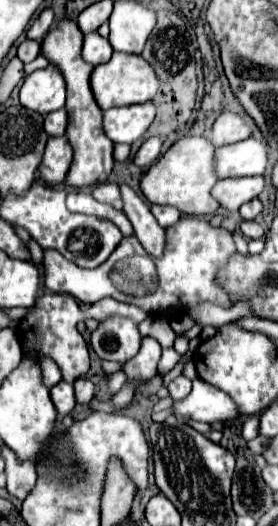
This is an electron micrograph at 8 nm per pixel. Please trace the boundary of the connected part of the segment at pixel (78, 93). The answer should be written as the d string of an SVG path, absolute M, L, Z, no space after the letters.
M70 19L60 21L58 27L48 31L48 35L42 41L42 53L50 59L50 63L60 67L66 79L66 93L68 93L66 109L70 115L66 137L74 147L74 161L68 171L66 185L72 185L72 187L88 187L88 185L104 183L114 167L114 143L104 133L102 109L98 107L90 91L90 73L94 67L82 59L80 51L82 51L82 31Z

